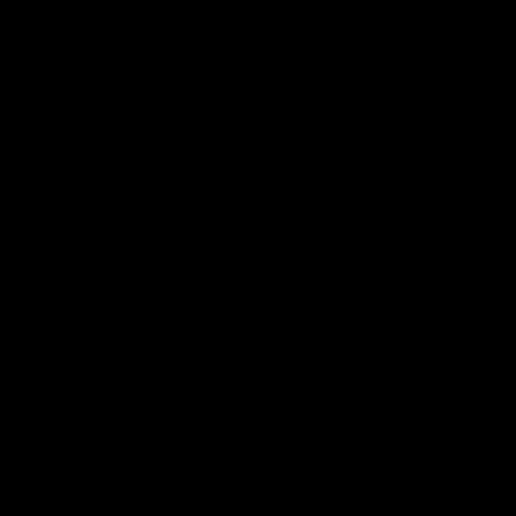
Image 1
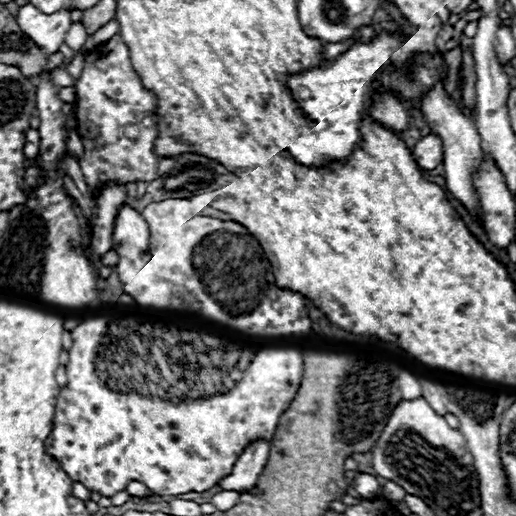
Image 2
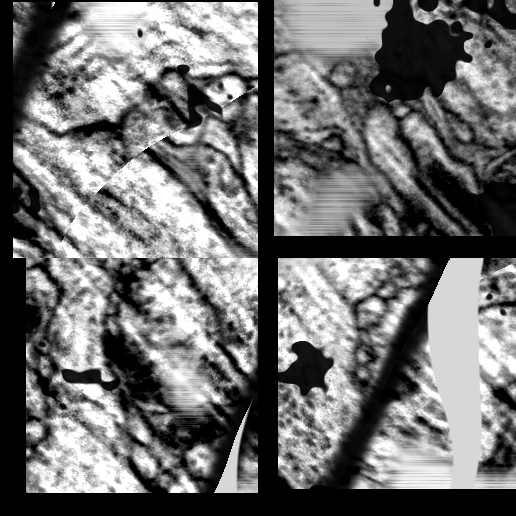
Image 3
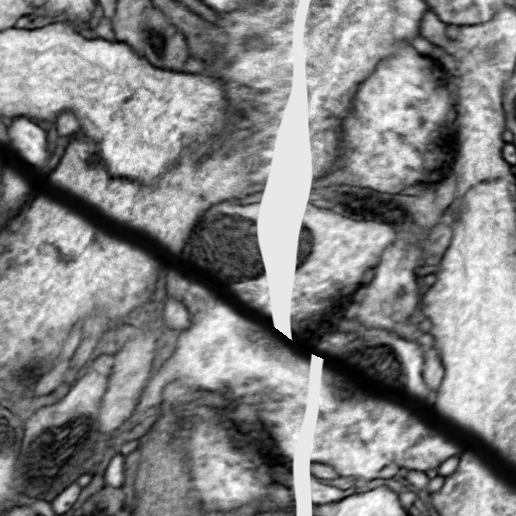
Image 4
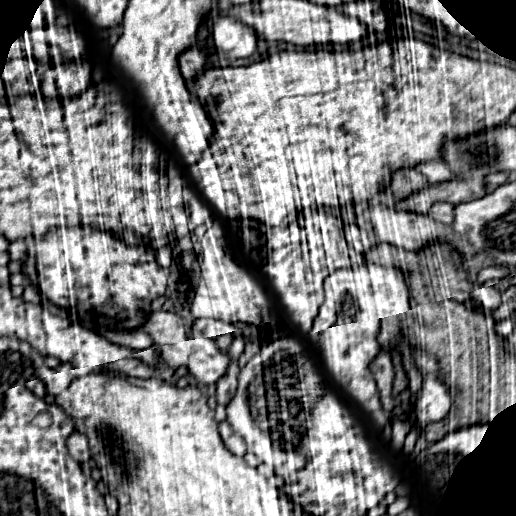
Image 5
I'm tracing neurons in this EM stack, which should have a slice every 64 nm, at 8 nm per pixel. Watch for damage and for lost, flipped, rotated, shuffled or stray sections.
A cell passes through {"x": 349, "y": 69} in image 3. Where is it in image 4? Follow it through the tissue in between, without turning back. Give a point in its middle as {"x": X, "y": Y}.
{"x": 175, "y": 315}

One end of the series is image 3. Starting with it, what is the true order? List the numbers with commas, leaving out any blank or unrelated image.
3, 4, 5, 2

